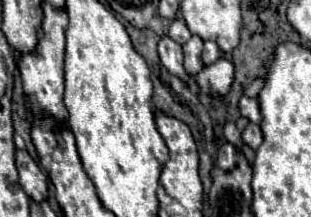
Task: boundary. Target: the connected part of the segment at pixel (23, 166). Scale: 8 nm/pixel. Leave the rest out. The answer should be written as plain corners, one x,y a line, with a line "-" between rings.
16,151
16,167
20,173
20,185
32,201
44,201
48,197
48,177
40,171
28,151

